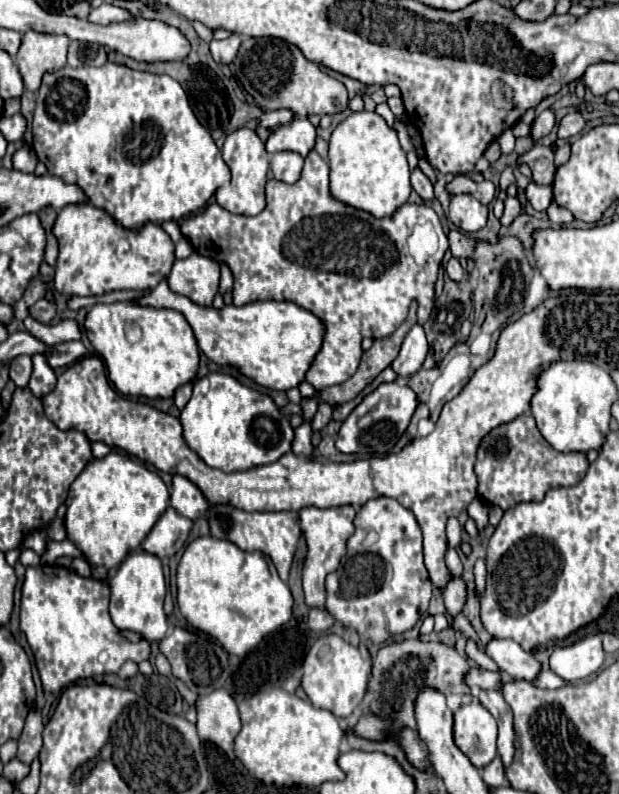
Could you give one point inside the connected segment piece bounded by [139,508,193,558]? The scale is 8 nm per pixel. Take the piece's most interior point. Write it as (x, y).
(168, 535)

